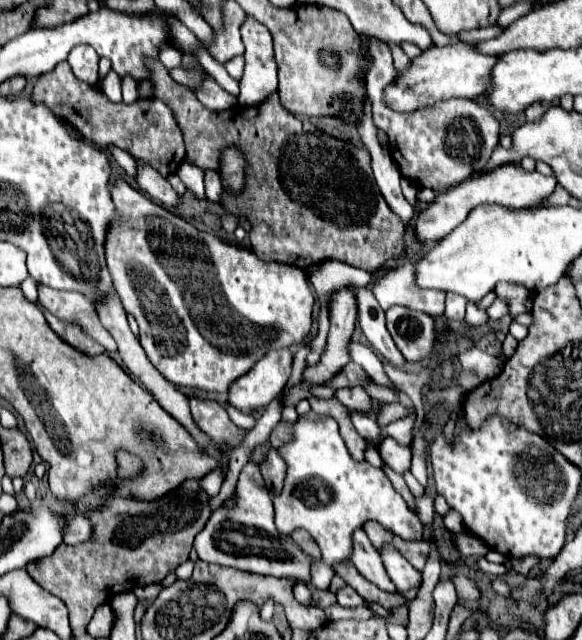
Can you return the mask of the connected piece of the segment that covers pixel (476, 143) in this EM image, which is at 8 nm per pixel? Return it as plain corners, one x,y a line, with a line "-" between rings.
379,46
367,72
367,94
371,94
373,102
373,122
387,134
391,156
397,160
401,174
419,188
443,192
483,168
491,150
499,144
499,122
493,112
473,100
451,98
451,102
439,102
439,106
417,110
417,114
391,114
391,110
383,106
383,86
387,86
395,74
389,46

